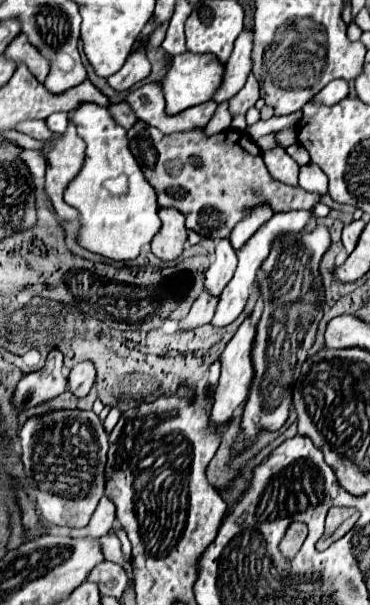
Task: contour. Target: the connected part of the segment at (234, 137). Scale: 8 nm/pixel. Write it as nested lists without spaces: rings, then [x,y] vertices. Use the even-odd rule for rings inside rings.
[[[139,120],[129,130],[129,146],[131,146],[131,152],[133,152],[135,160],[139,162],[143,174],[147,176],[147,182],[151,186],[155,186],[157,204],[161,208],[167,208],[167,206],[177,208],[185,216],[187,230],[195,230],[197,234],[201,234],[205,238],[213,238],[213,240],[229,238],[231,228],[235,228],[235,224],[239,220],[243,220],[243,216],[259,204],[269,204],[273,212],[313,210],[313,206],[321,198],[317,192],[305,192],[299,186],[287,186],[287,184],[275,180],[267,172],[257,144],[251,138],[247,138],[247,134],[245,134],[245,146],[243,146],[243,132],[239,132],[239,130],[229,130],[229,136],[227,136],[227,132],[219,132],[211,138],[205,138],[203,130],[165,136],[157,128]]]

